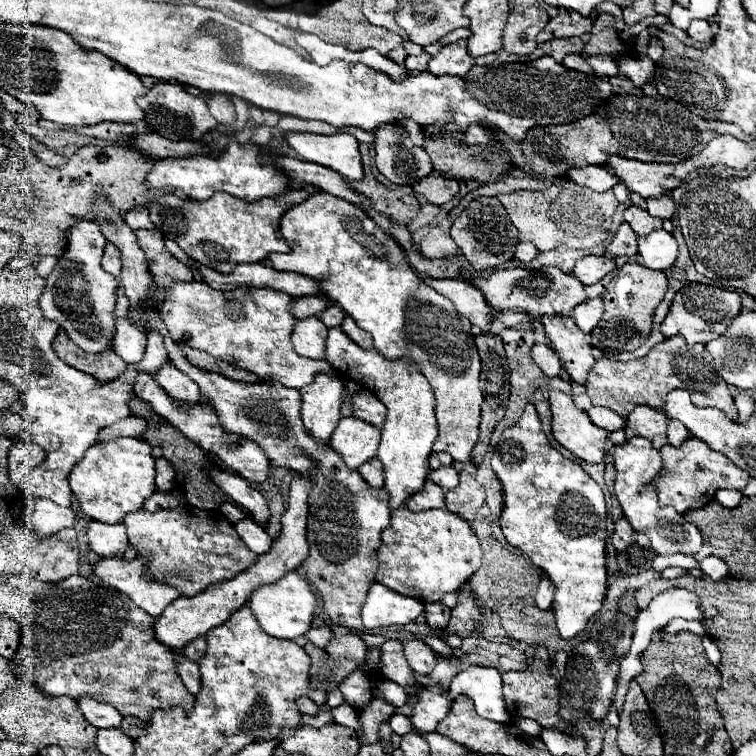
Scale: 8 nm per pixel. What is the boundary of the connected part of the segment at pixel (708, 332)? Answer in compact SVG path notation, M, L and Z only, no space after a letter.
M689 282L675 294L669 314L661 324L661 334L665 338L681 334L689 344L697 344L697 342L707 344L709 340L719 338L739 312L741 312L741 292L739 290L725 290L715 284Z

